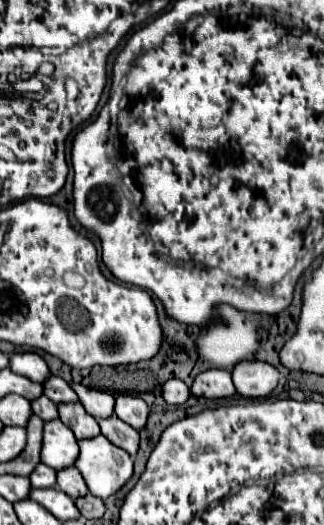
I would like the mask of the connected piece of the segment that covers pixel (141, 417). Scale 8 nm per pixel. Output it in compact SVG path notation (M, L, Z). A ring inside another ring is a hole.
M120 395L120 397L116 397L116 415L124 423L128 423L136 431L140 431L146 427L146 421L148 421L148 405L138 397Z

